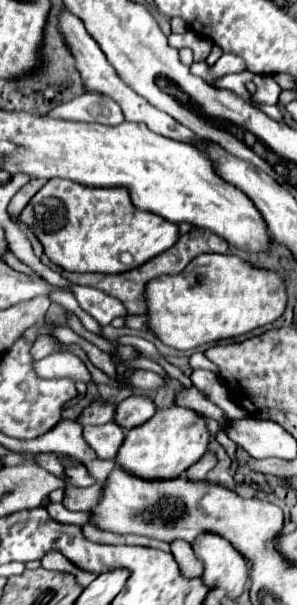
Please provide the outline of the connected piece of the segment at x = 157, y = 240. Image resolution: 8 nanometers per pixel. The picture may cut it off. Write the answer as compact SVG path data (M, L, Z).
M68 179L48 181L32 197L26 209L18 215L18 219L34 231L34 235L44 245L44 253L50 257L52 263L60 265L62 269L78 271L78 273L124 273L168 251L178 241L178 225L168 223L164 217L156 213L136 209L128 197L128 189L124 187L110 187L110 189L84 187Z

